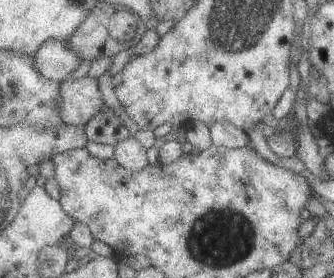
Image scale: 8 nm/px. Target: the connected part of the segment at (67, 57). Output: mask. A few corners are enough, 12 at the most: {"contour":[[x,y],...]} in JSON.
{"contour":[[49,39],[37,68],[66,81],[83,57],[66,40]]}

